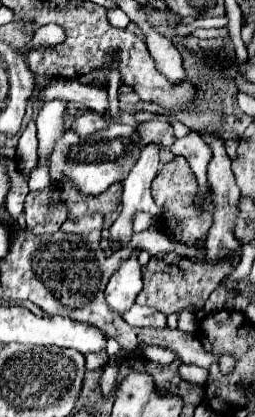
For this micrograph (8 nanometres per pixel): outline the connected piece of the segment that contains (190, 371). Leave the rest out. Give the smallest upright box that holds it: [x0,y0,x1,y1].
[180,365,208,385]

